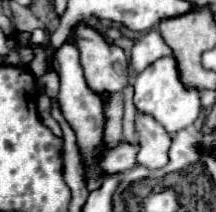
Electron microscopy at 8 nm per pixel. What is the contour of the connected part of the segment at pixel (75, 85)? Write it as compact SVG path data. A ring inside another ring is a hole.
M64 44L56 52L56 62L58 62L58 74L60 74L60 90L58 90L58 108L64 116L64 120L70 124L70 128L76 134L76 146L80 152L80 162L84 166L84 180L88 180L88 172L94 174L94 180L100 180L102 176L112 176L112 174L122 174L130 168L136 166L136 154L138 154L138 144L130 142L118 142L112 148L106 148L104 142L104 102L108 94L98 94L94 92L82 74L80 68L80 54L74 44ZM98 168L98 172L96 172Z

